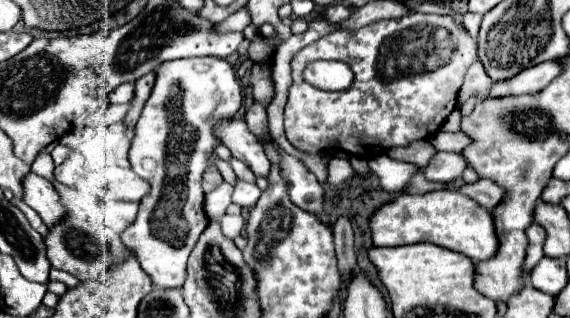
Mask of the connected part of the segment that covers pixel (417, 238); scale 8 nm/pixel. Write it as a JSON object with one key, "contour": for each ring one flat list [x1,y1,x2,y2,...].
{"contour":[[456,190,400,194,392,202,386,202,378,210,374,210,374,214,368,218,368,228,374,246,404,246,430,242,460,252,474,262,492,258,498,248,490,212]]}

